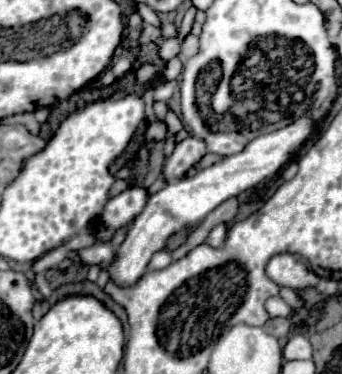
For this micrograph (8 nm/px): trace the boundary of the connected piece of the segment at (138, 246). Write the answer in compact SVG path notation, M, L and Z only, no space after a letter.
M302 115L300 119L292 121L290 125L274 133L256 137L240 153L228 155L222 161L214 163L212 167L198 171L196 175L188 175L178 181L172 181L162 191L152 195L146 207L142 209L142 213L136 217L124 243L118 247L116 251L118 257L108 267L110 279L114 279L118 285L132 285L138 277L142 277L142 273L146 273L146 265L150 257L166 245L166 239L172 233L190 225L198 225L198 221L202 221L222 201L240 195L242 191L254 187L266 177L274 177L298 153L304 141L308 141L314 133L316 133L316 121L312 121L308 115Z

